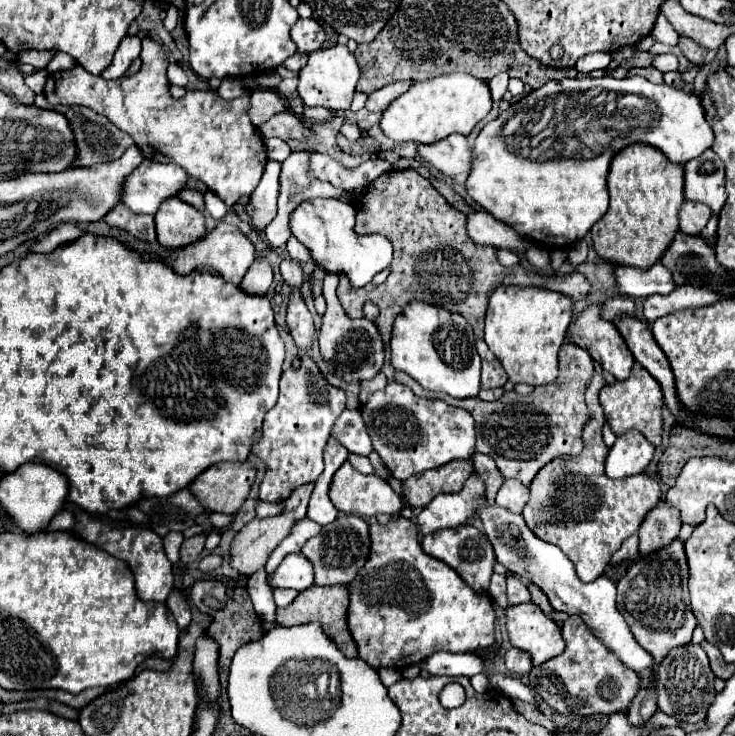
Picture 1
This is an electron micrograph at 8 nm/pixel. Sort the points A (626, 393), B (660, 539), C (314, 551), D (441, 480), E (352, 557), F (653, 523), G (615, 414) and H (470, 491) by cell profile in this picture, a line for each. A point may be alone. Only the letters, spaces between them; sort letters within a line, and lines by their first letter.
A G
B F
C E
D
H

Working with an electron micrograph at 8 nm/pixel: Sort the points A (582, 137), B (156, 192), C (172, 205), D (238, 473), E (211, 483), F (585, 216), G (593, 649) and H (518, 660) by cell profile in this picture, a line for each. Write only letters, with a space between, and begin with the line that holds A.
A F
B
C
D E
G
H

